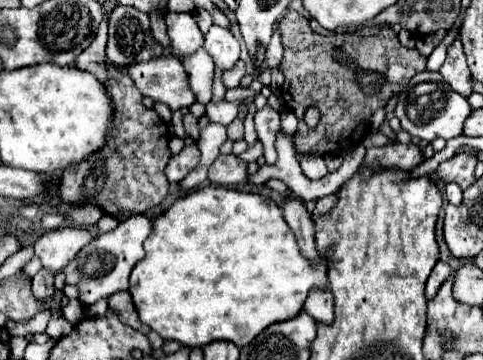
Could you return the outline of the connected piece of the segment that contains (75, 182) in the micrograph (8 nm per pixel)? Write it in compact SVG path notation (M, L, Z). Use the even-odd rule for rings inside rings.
M109 61L105 65L107 65L109 81L103 83L103 87L107 89L107 95L111 97L111 103L113 103L111 137L107 139L105 147L101 147L97 153L89 155L87 159L83 159L79 163L69 165L63 171L61 195L69 203L93 203L93 205L99 205L107 215L113 215L117 221L125 221L131 215L145 213L147 209L159 205L163 201L163 197L167 195L169 179L165 175L165 167L167 167L167 163L171 159L171 153L169 153L169 147L167 147L169 133L167 133L165 121L153 109L143 107L143 103L141 103L143 95L139 93L139 89L131 81L131 77L121 67L117 67L117 65L109 63Z

